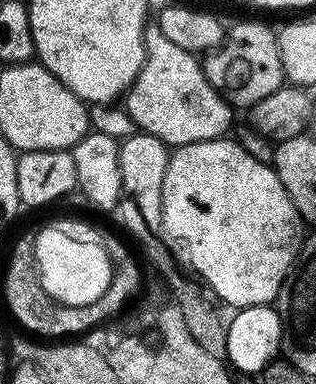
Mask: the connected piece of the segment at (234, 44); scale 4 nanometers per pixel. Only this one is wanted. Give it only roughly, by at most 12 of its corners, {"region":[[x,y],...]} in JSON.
{"region":[[239,21],[203,73],[232,106],[284,88],[276,30]]}

